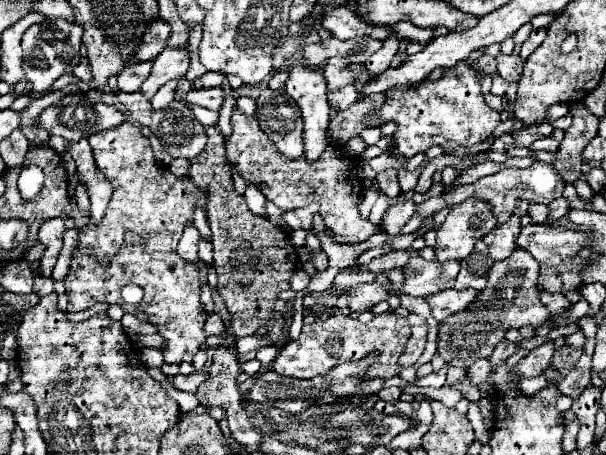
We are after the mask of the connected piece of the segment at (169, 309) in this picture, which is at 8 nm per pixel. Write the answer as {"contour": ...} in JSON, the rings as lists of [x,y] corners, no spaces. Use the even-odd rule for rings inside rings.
{"contour":[[[123,123],[117,129],[107,129],[101,131],[93,137],[89,137],[91,149],[93,149],[93,159],[97,169],[107,178],[107,181],[113,186],[111,201],[107,205],[107,211],[103,219],[95,225],[85,225],[83,227],[83,209],[73,207],[69,211],[69,217],[75,221],[75,229],[79,231],[79,243],[73,251],[73,259],[65,277],[65,293],[69,297],[67,311],[83,311],[89,309],[95,303],[107,303],[107,305],[121,305],[125,311],[145,313],[149,317],[149,323],[157,327],[157,333],[165,339],[161,351],[165,363],[181,363],[185,353],[197,353],[201,343],[205,341],[203,325],[207,319],[207,313],[199,301],[199,275],[197,275],[197,265],[187,263],[177,255],[177,243],[183,235],[183,229],[193,223],[193,213],[197,207],[205,209],[205,197],[207,191],[199,189],[191,177],[175,177],[167,167],[159,167],[153,163],[156,162],[153,157],[153,151],[149,139],[141,134],[139,127],[131,123]],[[127,230],[133,230],[143,239],[143,243],[129,245],[125,243],[125,233]],[[125,285],[139,285],[145,295],[139,305],[125,305],[121,299],[121,289]]]}

